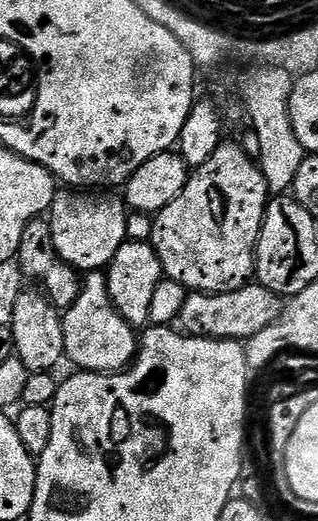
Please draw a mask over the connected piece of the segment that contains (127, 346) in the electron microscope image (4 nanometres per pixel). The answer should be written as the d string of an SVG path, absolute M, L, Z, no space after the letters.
M105 272L85 274L76 303L72 303L72 307L61 314L61 318L66 348L64 357L67 362L71 361L75 365L75 370L88 373L121 373L134 362L140 337L135 326L128 324L114 309L108 295Z

